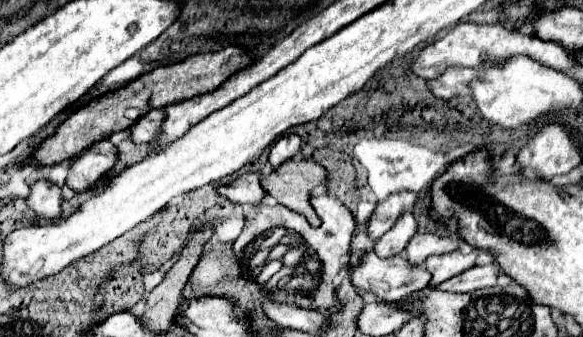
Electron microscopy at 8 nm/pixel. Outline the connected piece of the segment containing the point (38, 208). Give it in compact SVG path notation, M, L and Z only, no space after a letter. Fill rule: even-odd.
M40 179L30 187L30 195L26 197L26 203L32 211L36 211L36 215L54 219L60 215L60 203L62 203L60 187L46 179Z

